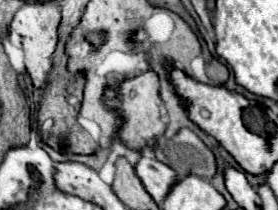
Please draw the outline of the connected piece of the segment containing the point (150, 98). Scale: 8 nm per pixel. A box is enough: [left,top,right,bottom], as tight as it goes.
[106,72,166,150]

